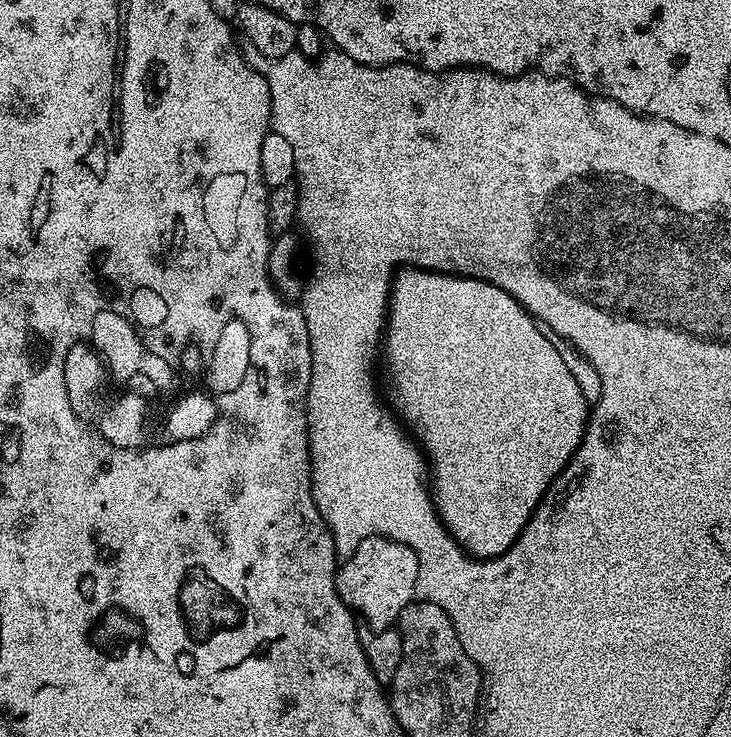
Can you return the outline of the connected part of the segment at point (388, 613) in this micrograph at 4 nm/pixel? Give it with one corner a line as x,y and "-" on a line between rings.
365,540
355,557
343,561
337,569
336,589
344,603
353,608
362,620
365,619
363,621
367,627
380,631
391,627
399,619
402,610
415,599
419,565
416,551
408,544
396,546
384,540

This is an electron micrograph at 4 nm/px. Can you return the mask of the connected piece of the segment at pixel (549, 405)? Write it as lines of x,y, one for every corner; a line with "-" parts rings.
407,266
399,269
393,279
382,337
382,364
383,367
384,364
388,367
388,392
392,395
390,404
426,457
432,503
436,506
436,513
440,515
445,530
460,543
460,547
469,556
475,556
478,560
493,560
512,548
512,543
522,534
522,530
536,513
540,499
555,482
559,472
567,468
569,458
576,453
584,439
590,406
582,398
582,390
578,390
577,373
572,373
572,368
564,361
563,354
551,342
553,343
549,333
515,298
506,294
506,290
487,284
484,280
472,280
468,276
454,276

